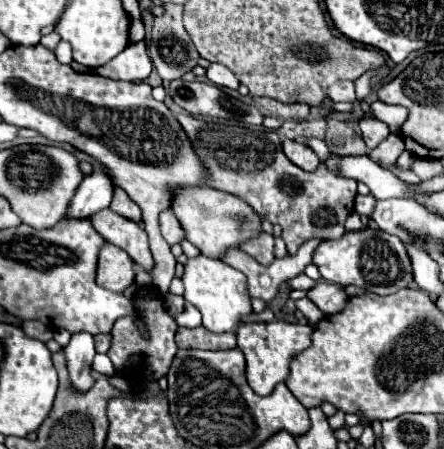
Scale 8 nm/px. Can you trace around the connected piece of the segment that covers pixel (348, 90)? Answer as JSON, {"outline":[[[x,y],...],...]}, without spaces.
{"outline":[[[337,81],[327,87],[327,97],[331,101],[357,101],[355,97],[355,87],[351,81]]]}

